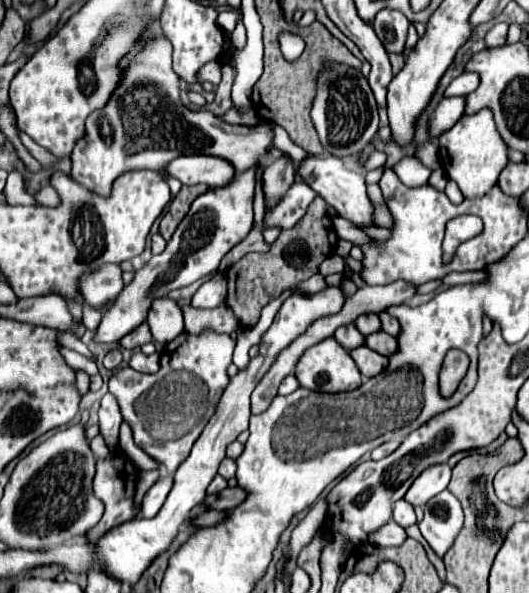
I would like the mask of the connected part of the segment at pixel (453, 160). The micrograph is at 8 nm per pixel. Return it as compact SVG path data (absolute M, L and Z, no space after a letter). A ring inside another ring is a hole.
M483 109L475 115L463 115L447 133L439 137L439 153L443 171L459 185L467 199L487 193L497 183L501 169L509 163L507 145L495 129L493 113L489 109Z

